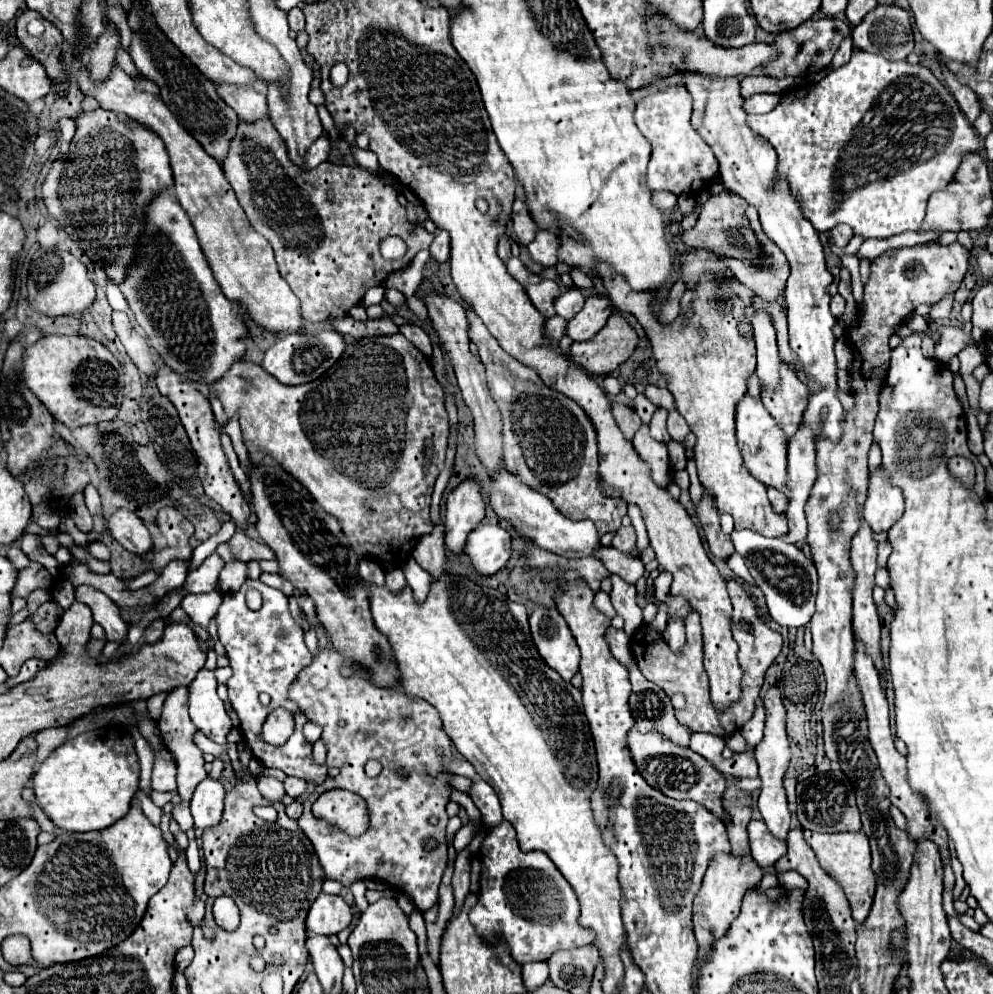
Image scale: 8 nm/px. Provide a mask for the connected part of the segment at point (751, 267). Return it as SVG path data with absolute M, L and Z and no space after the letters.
M748 205L746 217L750 221L750 227L756 231L762 247L766 249L766 259L762 259L758 263L742 263L732 257L722 257L722 259L740 283L744 283L752 291L756 291L766 301L782 303L783 310L786 312L784 291L790 275L790 266L786 261L786 255L776 251L776 247L770 243L770 239L764 237L756 209L752 205Z

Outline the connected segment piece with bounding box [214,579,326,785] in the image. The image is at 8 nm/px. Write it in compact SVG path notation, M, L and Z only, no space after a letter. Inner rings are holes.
M248 579L238 593L224 597L214 619L218 623L218 639L226 647L230 665L234 669L234 675L226 683L228 699L232 703L234 711L238 713L240 729L244 733L246 743L250 743L254 757L264 767L282 769L286 775L300 777L300 779L312 779L312 781L316 781L316 785L320 785L326 777L326 767L316 765L312 761L312 745L302 735L302 725L306 723L306 717L286 697L286 691L294 679L294 673L300 671L302 667L310 665L310 661L312 661L312 655L304 643L304 631L300 625L294 623L294 619L288 611L288 597L274 587L264 585L262 581ZM250 589L258 589L262 593L262 607L258 611L252 611L246 605L246 593ZM262 691L272 697L268 707L262 707L258 701L258 695ZM278 707L294 713L294 733L284 743L284 747L268 745L262 739L262 725L264 725L268 713Z

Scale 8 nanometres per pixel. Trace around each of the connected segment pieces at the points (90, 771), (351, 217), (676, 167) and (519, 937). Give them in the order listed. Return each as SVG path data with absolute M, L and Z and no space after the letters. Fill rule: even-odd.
M78 735L54 749L32 775L36 803L64 831L100 831L128 813L138 789L140 763L128 735Z
M266 119L258 123L240 121L236 137L230 143L228 159L222 167L226 181L232 185L238 203L250 219L250 225L270 241L280 275L300 299L302 317L306 321L334 321L346 317L348 311L362 301L368 289L384 285L386 277L392 271L404 269L414 259L414 255L422 247L430 247L434 239L434 235L430 235L424 227L412 225L408 221L406 207L398 203L396 191L384 185L380 175L370 173L362 167L334 165L330 161L324 161L312 171L302 171L300 167L296 167L288 157L288 149L280 133ZM386 235L398 235L406 241L408 253L402 259L382 259L378 245Z
M668 85L664 89L658 89L656 95L646 95L636 103L636 125L642 131L642 135L652 143L652 157L648 163L648 187L652 191L670 191L674 195L698 195L704 191L718 175L718 161L712 153L712 149L706 145L706 141L698 135L698 131L690 125L690 113L692 113L692 97L684 85Z
M508 821L492 827L480 845L480 895L470 921L488 943L504 943L516 963L546 961L554 951L576 949L594 941L594 933L578 925L578 899L556 865L542 851L524 853Z

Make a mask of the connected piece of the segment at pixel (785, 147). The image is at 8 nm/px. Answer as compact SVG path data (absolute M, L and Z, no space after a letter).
M854 51L850 63L846 63L844 67L828 73L816 85L804 85L804 87L798 87L798 89L792 89L792 91L784 93L782 101L770 113L750 115L748 123L750 123L750 127L754 127L754 131L760 131L760 135L766 137L768 143L772 143L772 147L776 149L776 153L778 153L778 171L786 175L792 195L798 201L802 199L802 213L814 225L814 229L818 233L826 233L834 225L846 223L846 225L852 227L854 235L858 235L862 239L870 239L870 237L874 237L874 239L888 239L888 237L898 235L902 231L918 229L922 219L924 219L928 197L934 191L946 189L946 185L954 179L954 173L956 173L958 163L962 161L962 157L966 153L974 153L974 129L972 129L970 121L958 109L958 103L956 103L954 95L936 79L936 75L928 67L924 67L924 65L910 65L908 61L898 61L898 63L896 61L888 61L884 57L870 55L866 51Z

